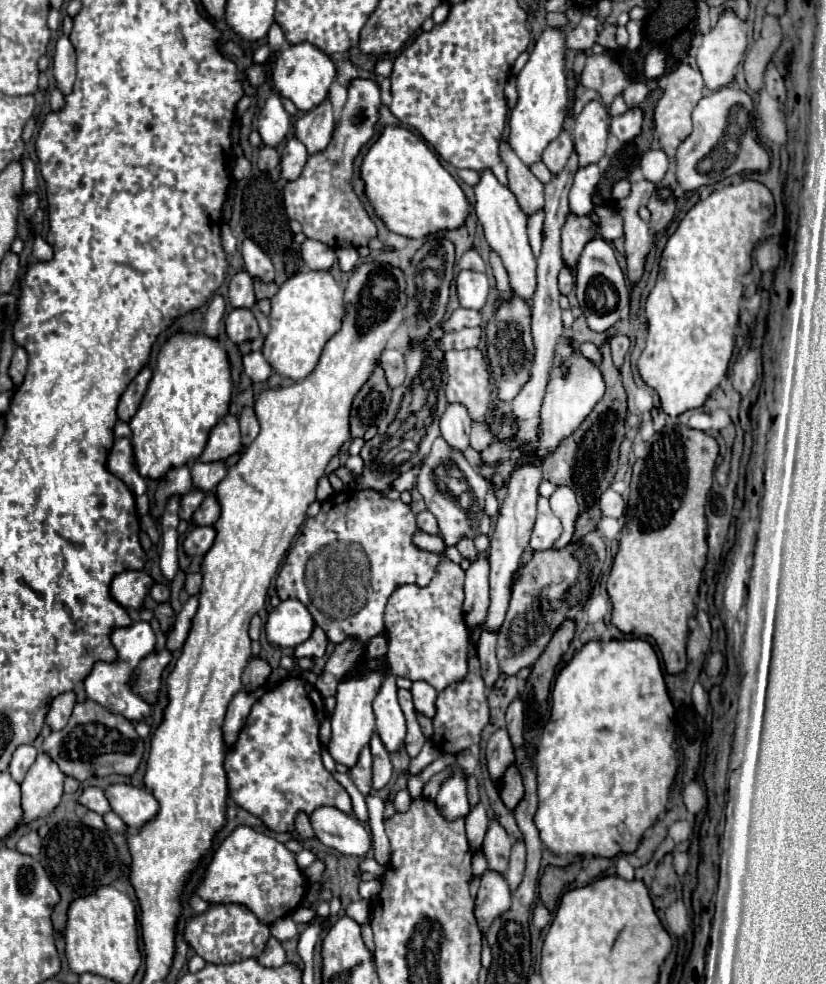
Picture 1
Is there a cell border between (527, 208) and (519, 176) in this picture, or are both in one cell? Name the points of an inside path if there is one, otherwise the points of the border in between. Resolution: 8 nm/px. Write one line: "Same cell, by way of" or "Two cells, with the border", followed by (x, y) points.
Same cell, by way of (522, 197)

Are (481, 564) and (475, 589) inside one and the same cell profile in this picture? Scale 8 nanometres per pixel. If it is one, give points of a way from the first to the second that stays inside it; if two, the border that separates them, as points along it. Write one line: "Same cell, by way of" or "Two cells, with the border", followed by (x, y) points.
Same cell, by way of (479, 577)

